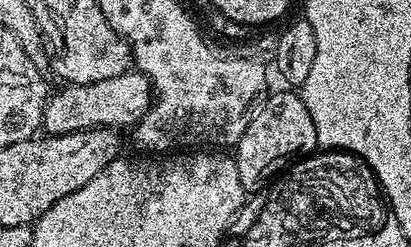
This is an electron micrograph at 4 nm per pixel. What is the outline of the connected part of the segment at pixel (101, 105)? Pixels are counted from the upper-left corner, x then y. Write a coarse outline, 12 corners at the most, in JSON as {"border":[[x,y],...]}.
{"border":[[138,71],[51,92],[47,134],[137,126],[152,104]]}

